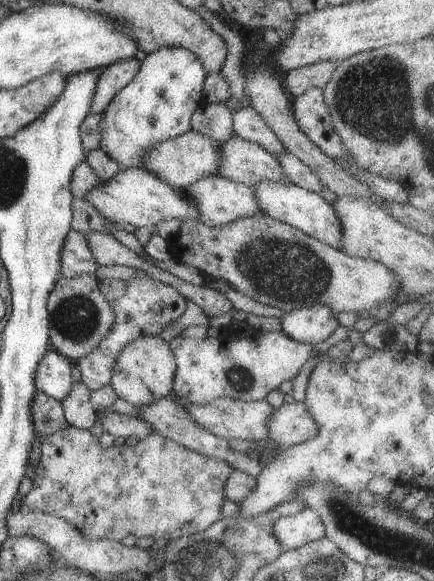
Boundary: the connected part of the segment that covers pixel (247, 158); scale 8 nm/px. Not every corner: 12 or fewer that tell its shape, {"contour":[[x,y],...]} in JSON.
{"contour":[[232,135],[218,149],[217,174],[255,186],[290,183],[280,161]]}

